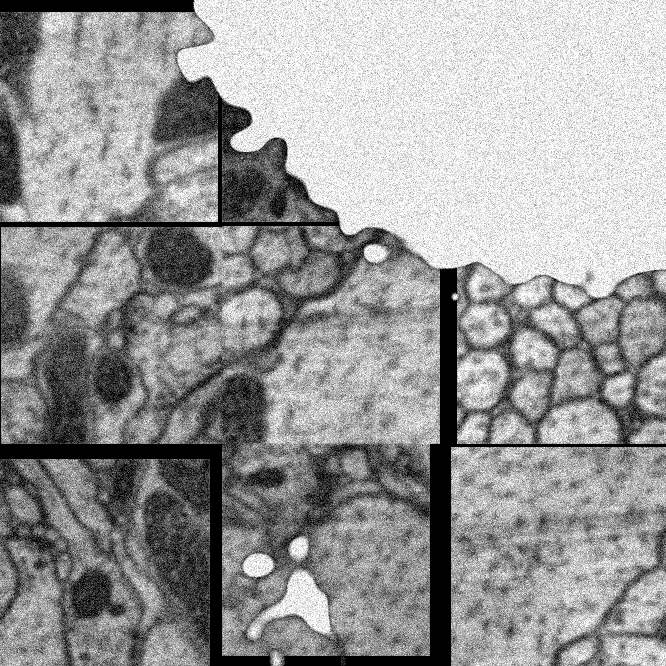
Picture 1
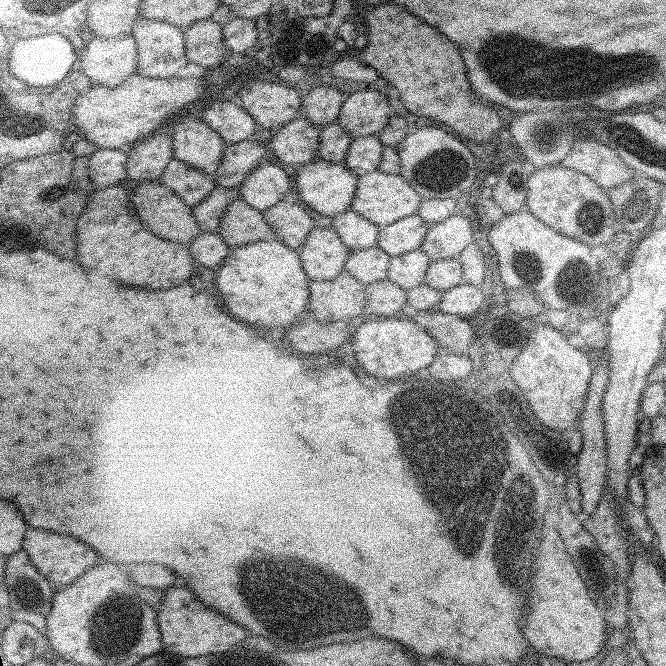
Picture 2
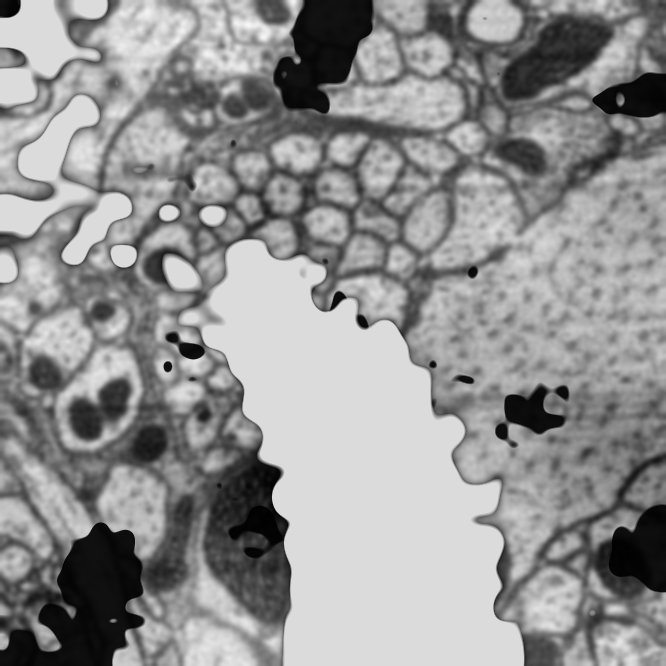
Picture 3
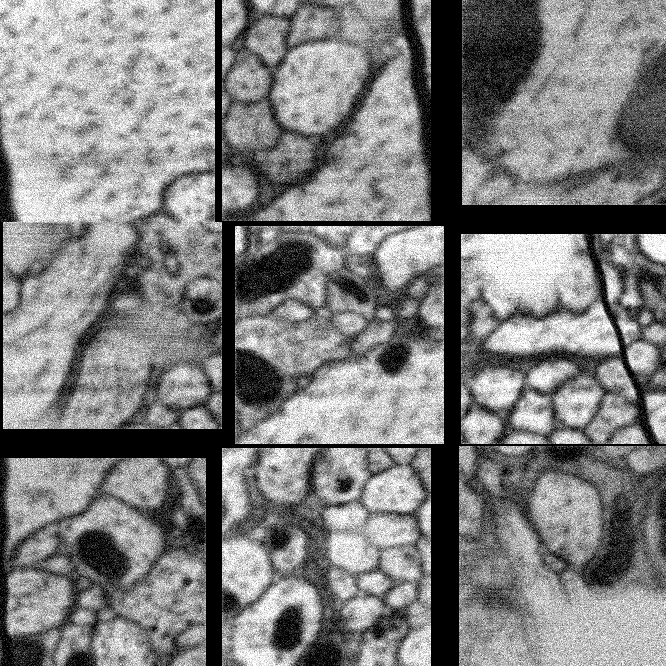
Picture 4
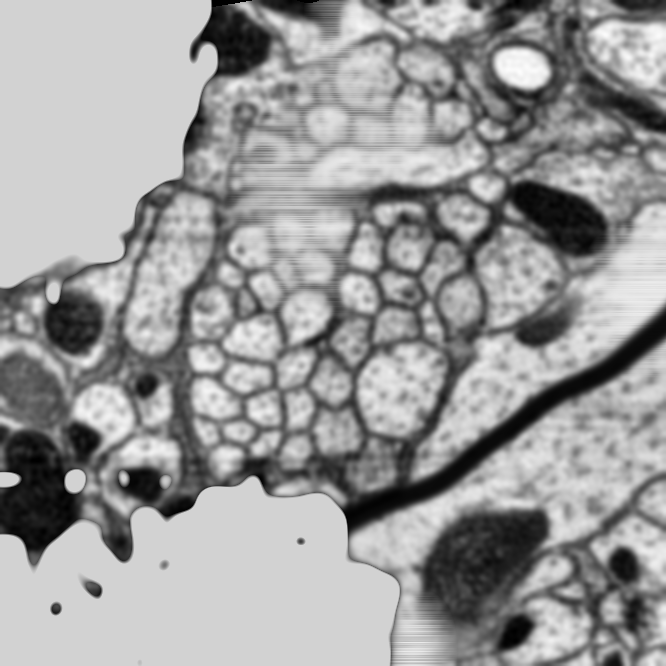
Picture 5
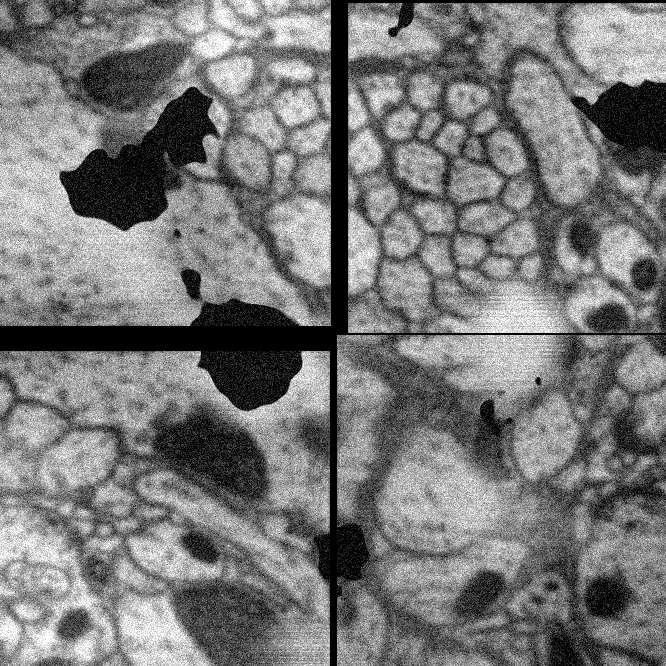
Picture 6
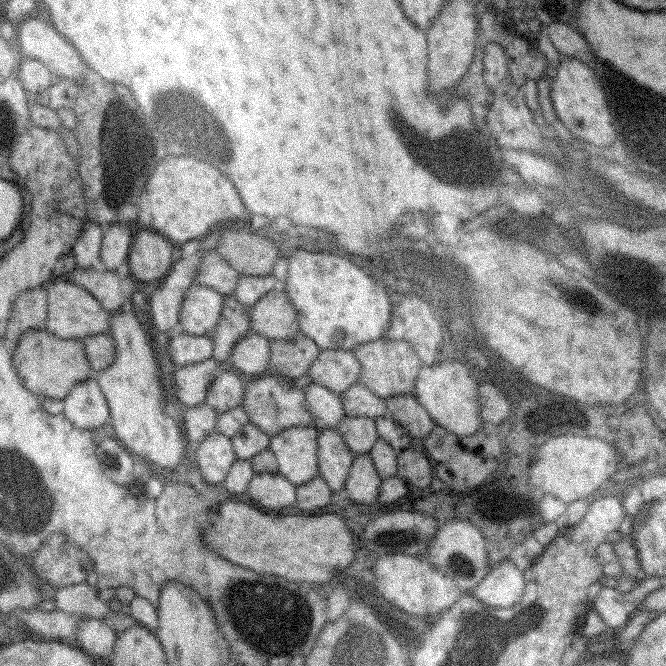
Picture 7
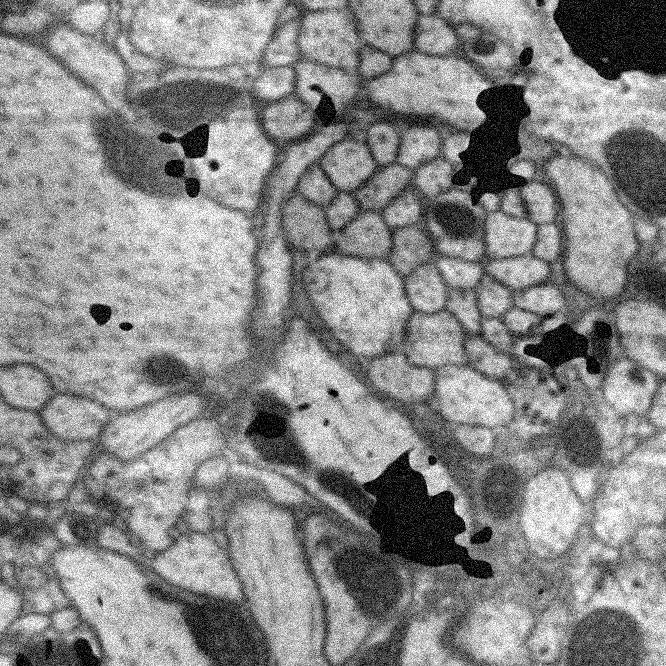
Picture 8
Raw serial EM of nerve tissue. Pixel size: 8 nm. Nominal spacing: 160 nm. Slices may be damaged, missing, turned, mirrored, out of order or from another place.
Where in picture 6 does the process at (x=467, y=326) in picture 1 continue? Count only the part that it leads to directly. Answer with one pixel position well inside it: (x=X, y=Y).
(x=401, y=125)

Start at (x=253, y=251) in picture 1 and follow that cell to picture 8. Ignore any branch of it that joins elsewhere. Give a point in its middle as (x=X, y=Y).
(x=432, y=340)

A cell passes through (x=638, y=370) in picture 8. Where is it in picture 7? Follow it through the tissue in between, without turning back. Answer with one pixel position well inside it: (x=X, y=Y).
(x=458, y=548)

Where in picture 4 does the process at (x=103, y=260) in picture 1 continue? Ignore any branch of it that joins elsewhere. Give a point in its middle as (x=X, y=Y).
(x=34, y=601)

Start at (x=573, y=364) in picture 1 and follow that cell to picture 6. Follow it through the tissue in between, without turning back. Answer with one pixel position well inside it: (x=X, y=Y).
(x=317, y=175)

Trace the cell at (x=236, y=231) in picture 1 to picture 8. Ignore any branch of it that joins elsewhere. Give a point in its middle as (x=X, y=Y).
(x=461, y=304)

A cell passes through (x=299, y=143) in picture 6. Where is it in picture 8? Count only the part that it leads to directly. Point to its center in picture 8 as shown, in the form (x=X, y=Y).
(x=391, y=179)

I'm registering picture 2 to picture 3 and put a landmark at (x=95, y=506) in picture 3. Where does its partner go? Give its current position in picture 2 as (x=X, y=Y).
(x=591, y=377)

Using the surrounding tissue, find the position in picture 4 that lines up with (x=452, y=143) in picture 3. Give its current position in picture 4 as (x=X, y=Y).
(x=636, y=361)

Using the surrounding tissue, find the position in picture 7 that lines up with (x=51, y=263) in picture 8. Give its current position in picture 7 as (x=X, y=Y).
(x=266, y=5)

